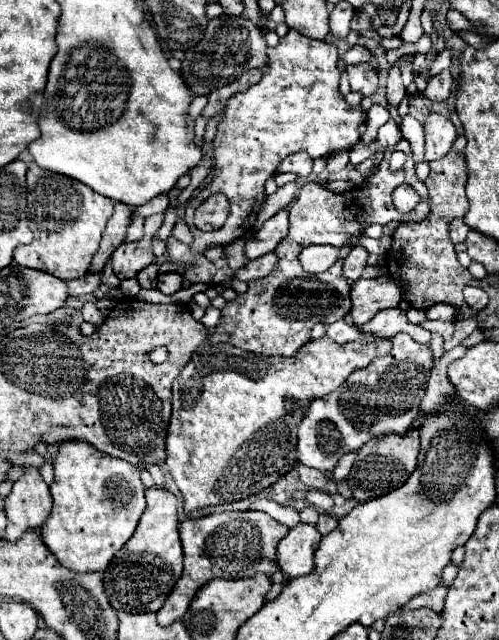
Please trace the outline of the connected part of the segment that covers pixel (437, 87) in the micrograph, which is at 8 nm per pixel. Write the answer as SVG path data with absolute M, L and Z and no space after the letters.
M445 71L445 73L429 79L429 83L423 91L423 97L429 101L445 101L445 99L449 99L451 89L453 89L453 77L449 75L449 71Z

